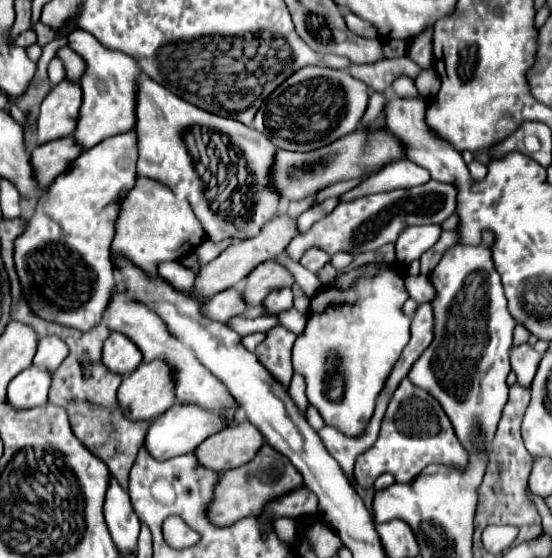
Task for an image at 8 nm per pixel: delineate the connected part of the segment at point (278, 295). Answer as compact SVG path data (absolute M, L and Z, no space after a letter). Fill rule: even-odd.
M291 287L275 289L273 293L269 293L267 299L265 299L265 307L271 313L279 313L279 311L291 309L293 307L293 291L291 291Z

